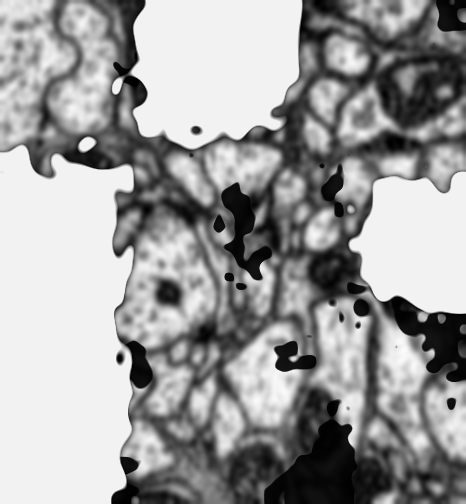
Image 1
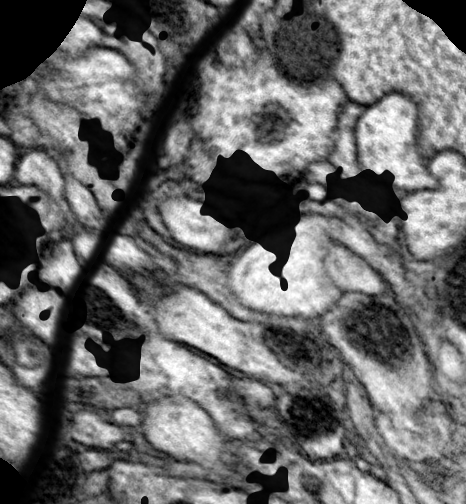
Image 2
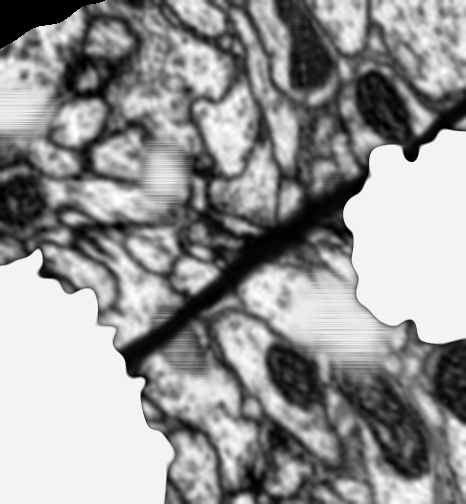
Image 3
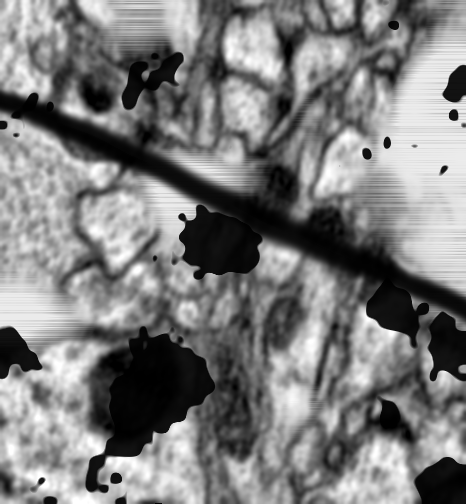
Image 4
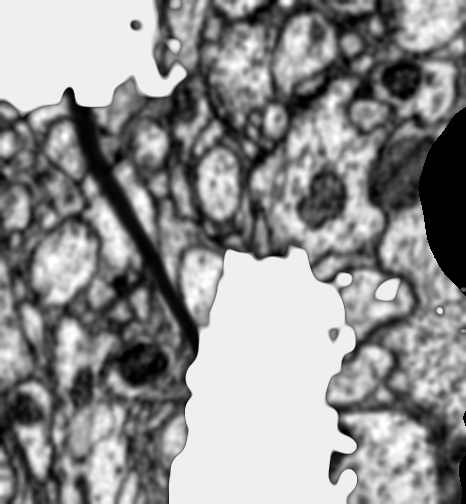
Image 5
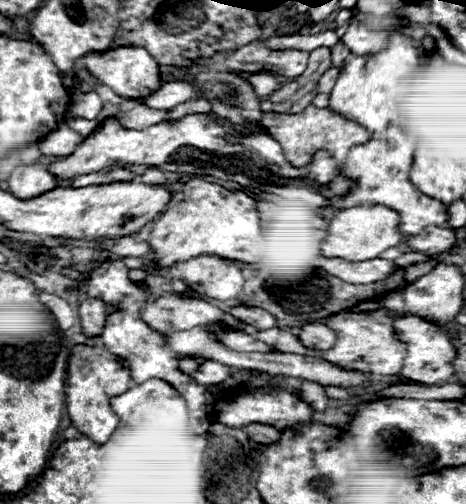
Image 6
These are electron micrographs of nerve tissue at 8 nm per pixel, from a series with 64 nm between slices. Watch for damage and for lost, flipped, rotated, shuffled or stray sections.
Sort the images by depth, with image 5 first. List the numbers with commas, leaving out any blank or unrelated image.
5, 2, 1, 3, 4, 6

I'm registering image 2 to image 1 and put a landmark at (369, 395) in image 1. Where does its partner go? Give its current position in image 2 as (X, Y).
(234, 370)

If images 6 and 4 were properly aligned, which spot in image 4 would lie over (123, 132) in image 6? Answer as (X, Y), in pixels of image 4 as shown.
(381, 362)

